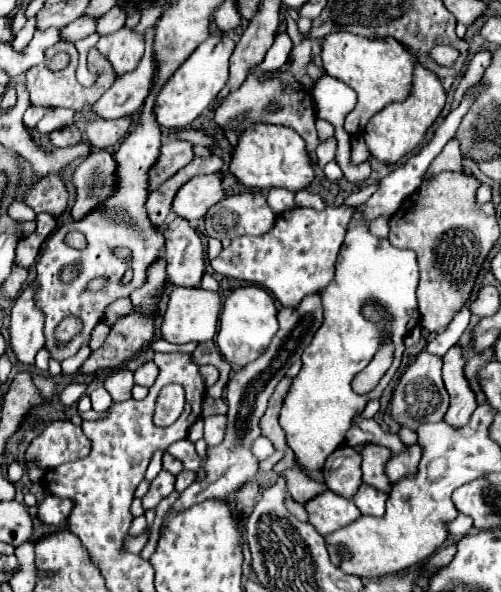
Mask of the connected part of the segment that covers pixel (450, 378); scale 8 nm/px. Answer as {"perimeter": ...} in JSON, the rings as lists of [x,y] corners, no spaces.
{"perimeter":[[[453,345],[443,355],[443,381],[451,395],[451,405],[449,405],[445,421],[455,427],[461,427],[463,423],[467,423],[467,419],[477,407],[475,393],[471,391],[463,369],[465,369],[463,351],[459,345]]]}

